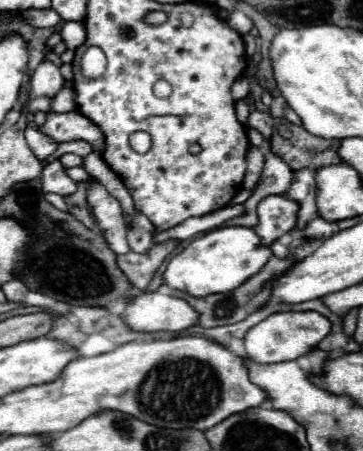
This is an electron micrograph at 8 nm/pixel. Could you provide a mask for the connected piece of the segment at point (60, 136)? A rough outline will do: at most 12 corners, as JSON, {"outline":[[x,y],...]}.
{"outline":[[48,115],[38,127],[54,143],[88,141],[102,153],[102,133],[90,119]]}

